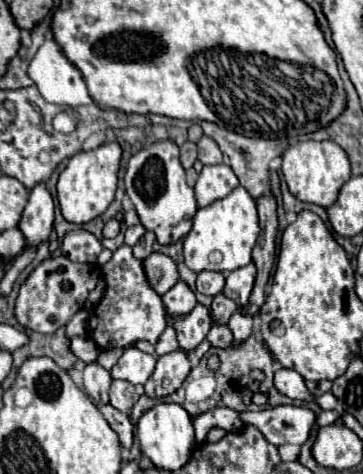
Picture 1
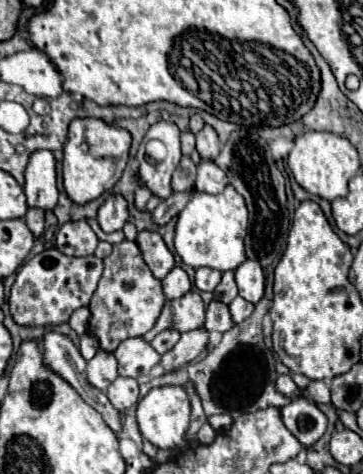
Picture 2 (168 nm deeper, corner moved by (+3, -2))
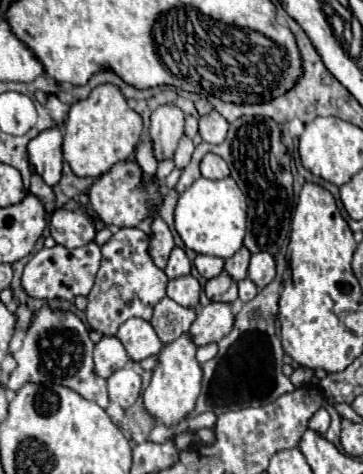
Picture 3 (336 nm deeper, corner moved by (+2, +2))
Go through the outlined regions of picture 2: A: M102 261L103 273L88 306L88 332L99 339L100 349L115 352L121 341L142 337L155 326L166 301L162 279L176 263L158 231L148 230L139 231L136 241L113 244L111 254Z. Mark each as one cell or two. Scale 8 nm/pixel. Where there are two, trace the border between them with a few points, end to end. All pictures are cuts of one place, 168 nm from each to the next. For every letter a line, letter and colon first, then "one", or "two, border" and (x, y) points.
A: two, border (136, 241), (136, 245), (150, 272), (161, 280)

